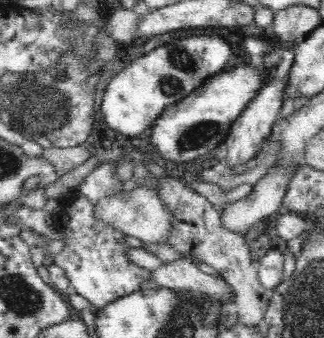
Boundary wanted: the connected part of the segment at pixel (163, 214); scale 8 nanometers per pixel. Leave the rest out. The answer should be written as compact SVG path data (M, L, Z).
M140 186L131 191L120 191L116 195L108 195L98 201L94 207L96 218L108 226L114 226L126 235L137 237L145 243L164 243L172 235L172 214L168 206L160 200L156 190Z

